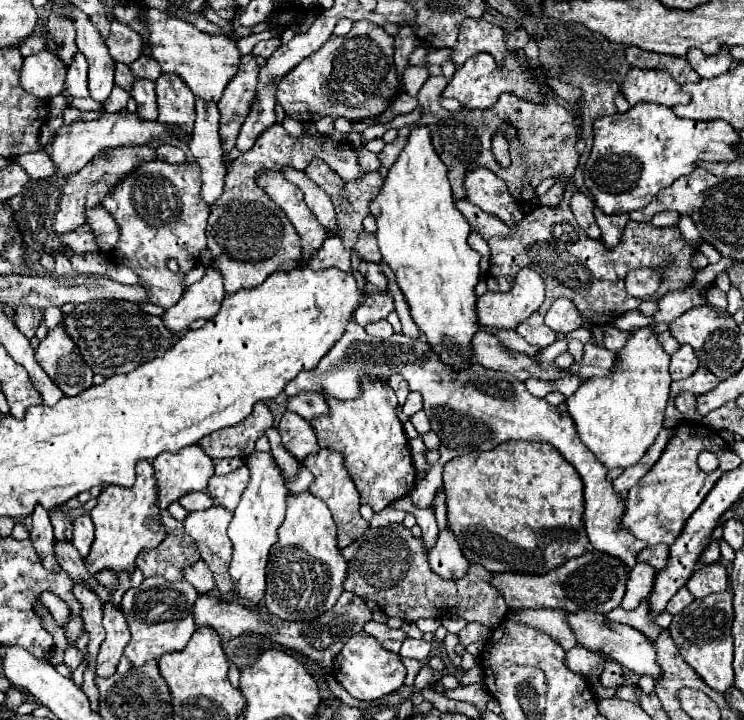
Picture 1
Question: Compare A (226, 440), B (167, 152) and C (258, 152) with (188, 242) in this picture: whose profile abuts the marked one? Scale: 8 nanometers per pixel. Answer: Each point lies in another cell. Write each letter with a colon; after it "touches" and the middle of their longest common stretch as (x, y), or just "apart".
A: apart
B: touches (169, 162)
C: touches (205, 228)

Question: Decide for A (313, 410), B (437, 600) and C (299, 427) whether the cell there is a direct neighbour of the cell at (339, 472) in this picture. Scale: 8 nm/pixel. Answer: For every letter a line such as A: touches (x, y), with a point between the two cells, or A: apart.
A: apart
B: touches (355, 538)
C: touches (311, 454)

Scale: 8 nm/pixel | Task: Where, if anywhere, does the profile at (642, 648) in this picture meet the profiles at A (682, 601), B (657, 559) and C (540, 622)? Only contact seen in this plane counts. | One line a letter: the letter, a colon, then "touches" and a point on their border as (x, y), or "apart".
A: apart
B: apart
C: touches (571, 629)

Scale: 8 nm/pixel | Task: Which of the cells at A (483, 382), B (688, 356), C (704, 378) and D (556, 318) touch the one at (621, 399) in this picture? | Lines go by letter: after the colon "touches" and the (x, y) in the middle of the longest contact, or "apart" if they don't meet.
A: touches (584, 443)
B: touches (668, 369)
C: touches (670, 391)
D: apart

